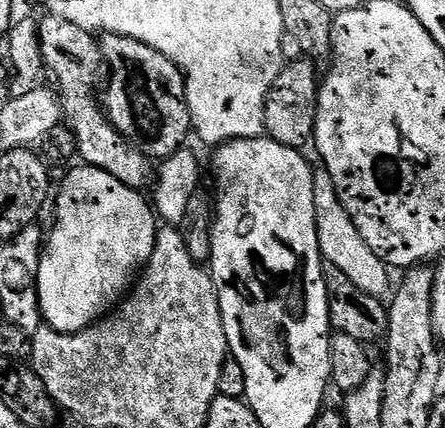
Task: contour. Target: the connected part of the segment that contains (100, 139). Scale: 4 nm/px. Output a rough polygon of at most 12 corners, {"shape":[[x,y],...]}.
{"shape":[[62,18],[40,22],[77,153],[132,190],[154,163],[109,123],[93,85],[100,41]]}

